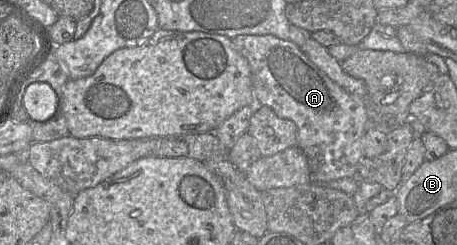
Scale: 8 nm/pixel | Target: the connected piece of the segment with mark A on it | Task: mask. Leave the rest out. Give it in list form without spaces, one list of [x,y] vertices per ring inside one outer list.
[[[239,35],[231,39],[235,50],[249,63],[255,106],[267,106],[297,127],[297,147],[305,154],[311,171],[311,181],[326,184],[343,178],[357,178],[358,163],[364,157],[362,138],[369,126],[369,117],[359,99],[354,99],[319,70],[290,40],[274,35]]]

